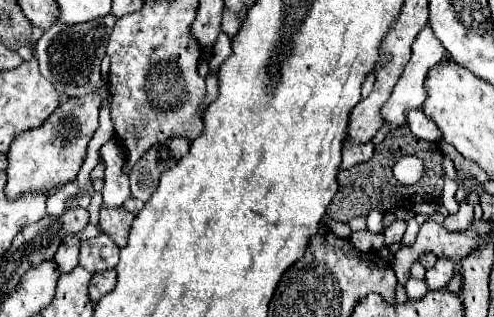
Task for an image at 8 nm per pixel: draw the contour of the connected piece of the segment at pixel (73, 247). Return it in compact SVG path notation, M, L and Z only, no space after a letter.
M67 235L61 241L53 261L55 261L59 273L69 273L79 263L79 237L77 235Z

